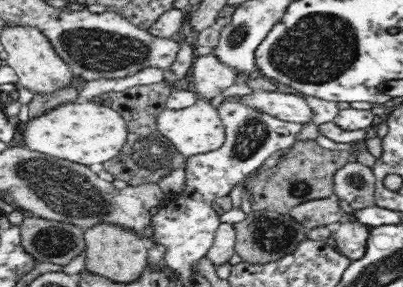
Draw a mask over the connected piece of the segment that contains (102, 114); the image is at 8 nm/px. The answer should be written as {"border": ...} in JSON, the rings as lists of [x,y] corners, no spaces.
{"border":[[[67,102],[30,117],[20,125],[26,146],[44,155],[88,166],[110,160],[129,140],[126,124],[118,112],[92,102]]]}

